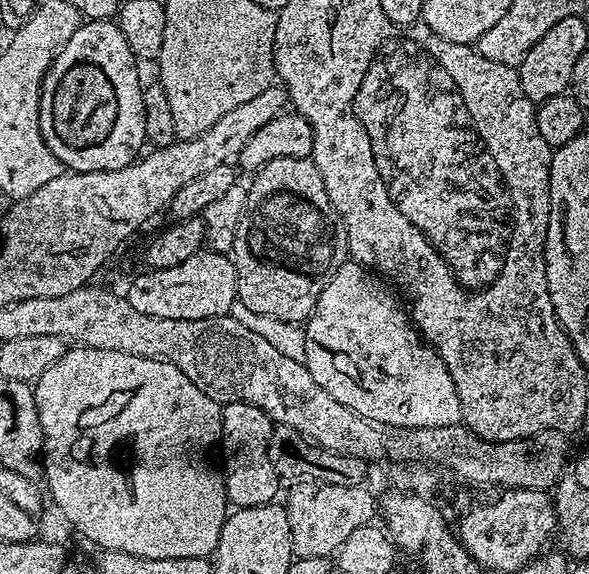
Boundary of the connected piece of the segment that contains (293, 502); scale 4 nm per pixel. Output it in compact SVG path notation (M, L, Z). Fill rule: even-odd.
M312 480L295 482L290 485L285 499L291 551L296 557L330 557L339 551L339 547L353 534L353 530L366 528L377 516L377 500L366 492L363 486L333 486L332 484L314 484Z

